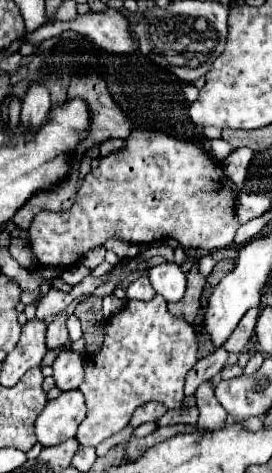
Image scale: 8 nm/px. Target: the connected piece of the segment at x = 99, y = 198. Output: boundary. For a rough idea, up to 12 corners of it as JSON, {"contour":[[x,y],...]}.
{"contour":[[133,129],[69,211],[39,211],[39,267],[173,237],[229,247],[235,187],[207,153]]}

